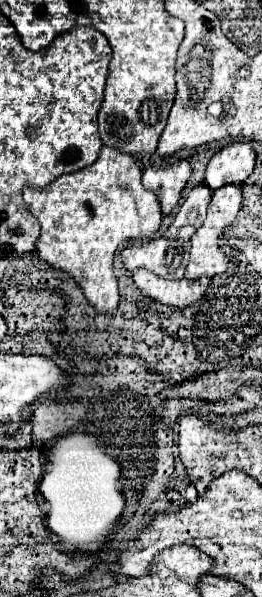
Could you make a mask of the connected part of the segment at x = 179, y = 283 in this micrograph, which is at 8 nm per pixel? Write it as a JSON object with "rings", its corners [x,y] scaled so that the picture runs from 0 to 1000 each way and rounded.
{"rings":[[[527,449],[527,456],[511,456],[511,472],[527,479],[527,486],[565,496],[588,506],[634,509],[634,513],[664,513],[664,516],[718,516],[733,513],[756,499],[771,499],[771,492],[786,489],[802,469],[786,462],[725,472],[710,466],[695,469],[618,469],[603,462],[588,462],[580,456],[557,456],[550,449]]]}

